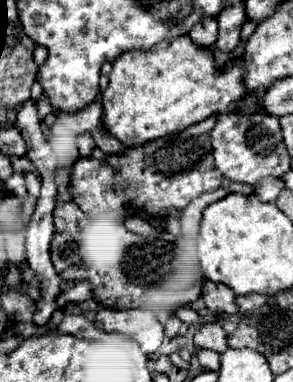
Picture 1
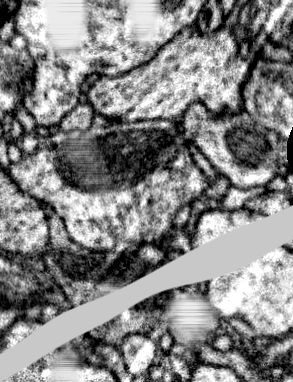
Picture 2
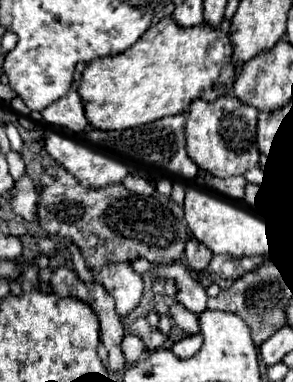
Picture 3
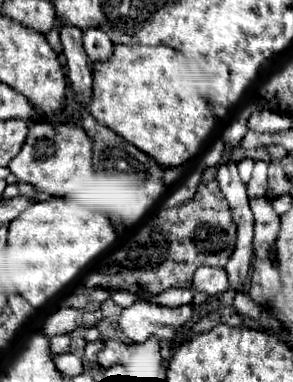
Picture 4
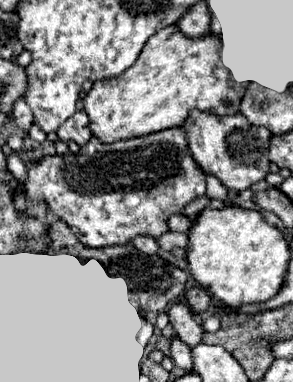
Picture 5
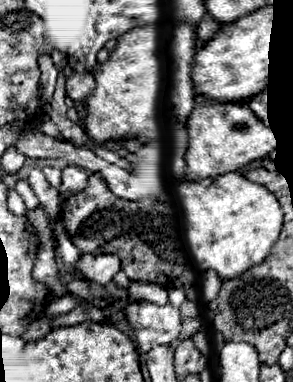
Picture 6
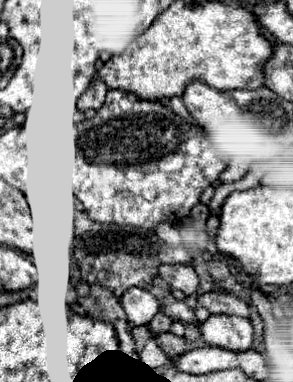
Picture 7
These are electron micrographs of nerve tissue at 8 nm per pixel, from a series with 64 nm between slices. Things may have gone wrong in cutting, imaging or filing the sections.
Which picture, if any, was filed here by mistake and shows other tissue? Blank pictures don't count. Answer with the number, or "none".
none

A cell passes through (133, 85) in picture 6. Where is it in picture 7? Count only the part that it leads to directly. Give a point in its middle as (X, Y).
(208, 42)

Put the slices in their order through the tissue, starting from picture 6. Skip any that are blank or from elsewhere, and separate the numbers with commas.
6, 4, 1, 3, 5, 2, 7

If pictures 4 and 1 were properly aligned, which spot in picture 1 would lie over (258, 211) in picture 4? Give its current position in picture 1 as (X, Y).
(23, 227)

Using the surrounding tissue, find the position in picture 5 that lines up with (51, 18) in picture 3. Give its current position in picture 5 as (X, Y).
(63, 36)

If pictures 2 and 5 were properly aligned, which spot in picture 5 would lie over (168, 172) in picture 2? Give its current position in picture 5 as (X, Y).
(172, 185)

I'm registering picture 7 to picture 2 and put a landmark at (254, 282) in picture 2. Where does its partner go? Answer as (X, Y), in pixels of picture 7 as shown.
(262, 225)

